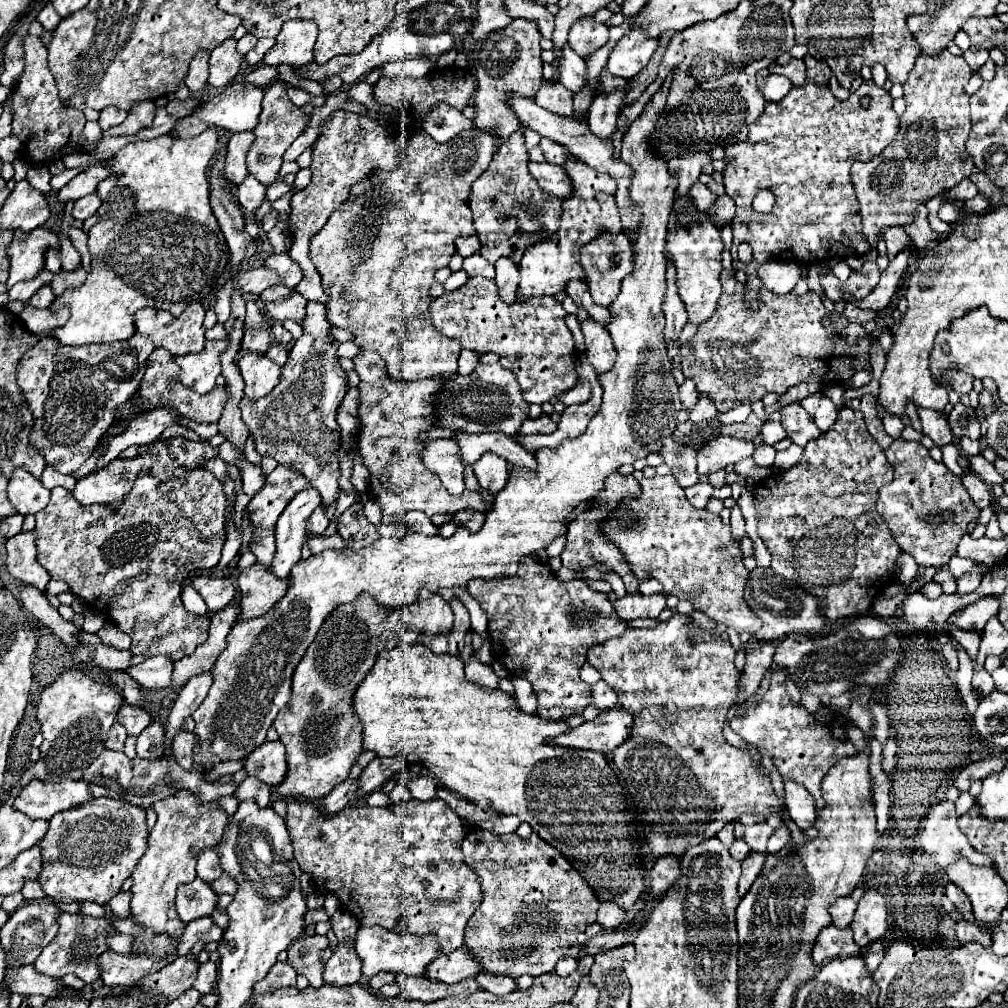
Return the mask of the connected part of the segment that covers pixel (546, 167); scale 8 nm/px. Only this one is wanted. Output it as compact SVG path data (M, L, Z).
M529 162L529 172L531 176L537 180L537 184L541 186L541 190L549 192L551 196L557 198L567 198L571 194L571 180L565 174L565 170L557 164L549 164L549 162Z

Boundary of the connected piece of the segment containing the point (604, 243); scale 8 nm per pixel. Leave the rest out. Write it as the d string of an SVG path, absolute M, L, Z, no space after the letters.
M623 232L617 234L617 236L609 236L609 234L601 236L601 238L581 246L580 262L587 275L586 283L595 304L609 306L619 294L621 280L631 272L631 246L629 246L629 240Z

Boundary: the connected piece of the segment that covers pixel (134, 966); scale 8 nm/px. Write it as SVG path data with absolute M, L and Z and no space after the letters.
M107 950L99 956L103 986L129 986L133 982L139 982L145 974L153 972L157 964L159 960L155 960L151 954L123 956L113 950Z

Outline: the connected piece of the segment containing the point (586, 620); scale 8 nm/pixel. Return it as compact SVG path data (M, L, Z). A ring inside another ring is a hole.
M521 558L515 576L481 580L467 584L467 592L481 604L489 620L489 640L493 658L509 672L531 682L539 698L537 714L545 720L563 720L581 714L591 704L591 686L579 678L587 648L603 644L629 630L603 592L589 588L585 580L563 582L541 560Z

